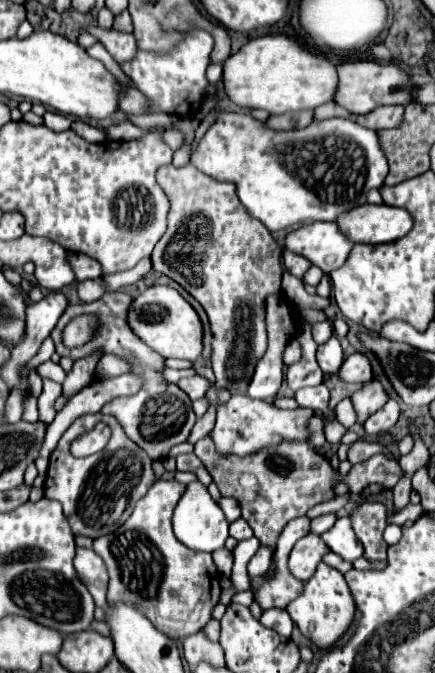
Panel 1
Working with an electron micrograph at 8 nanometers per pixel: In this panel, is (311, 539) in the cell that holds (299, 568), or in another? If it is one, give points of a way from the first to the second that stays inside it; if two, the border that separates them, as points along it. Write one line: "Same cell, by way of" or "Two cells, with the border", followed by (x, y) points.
Same cell, by way of (306, 553)

